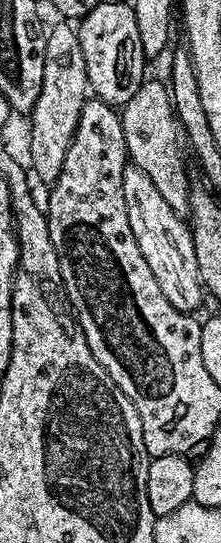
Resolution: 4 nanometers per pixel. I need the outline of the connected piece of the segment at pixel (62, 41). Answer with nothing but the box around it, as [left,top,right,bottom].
[28,24,90,183]

